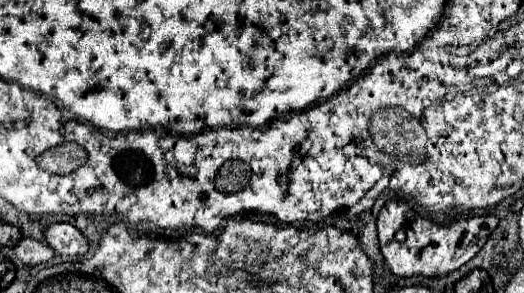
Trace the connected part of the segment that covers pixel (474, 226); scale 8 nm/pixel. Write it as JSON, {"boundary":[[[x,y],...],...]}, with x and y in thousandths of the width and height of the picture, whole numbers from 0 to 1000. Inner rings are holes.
{"boundary":[[[740,683],[721,724],[721,812],[725,853],[740,915],[756,942],[851,942],[878,908],[885,908],[897,881],[912,867],[912,853],[931,819],[935,792],[950,771],[950,737],[897,737],[874,744],[859,765],[828,765],[802,730],[794,730],[779,689],[771,683]]]}

